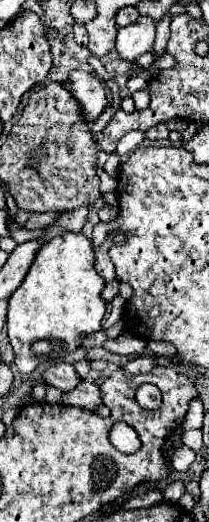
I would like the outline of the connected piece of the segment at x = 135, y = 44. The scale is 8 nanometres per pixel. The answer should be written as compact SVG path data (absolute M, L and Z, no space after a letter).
M139 17L129 27L121 27L117 35L117 51L119 55L133 63L141 53L151 51L155 43L155 21L151 17Z

